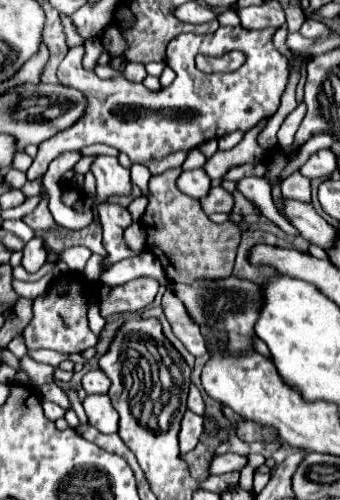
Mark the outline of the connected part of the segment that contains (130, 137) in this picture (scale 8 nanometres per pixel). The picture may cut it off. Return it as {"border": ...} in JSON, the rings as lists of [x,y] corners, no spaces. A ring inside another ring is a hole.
{"border":[[[225,26],[215,30],[213,34],[181,34],[175,36],[169,44],[167,44],[167,66],[175,70],[175,80],[171,82],[171,86],[159,90],[159,92],[151,92],[141,96],[141,102],[135,102],[135,96],[127,96],[127,86],[115,86],[115,78],[113,80],[101,80],[95,72],[89,72],[87,68],[83,68],[81,60],[85,54],[85,46],[75,46],[69,50],[69,54],[65,56],[65,60],[59,66],[59,80],[65,86],[77,88],[81,92],[85,92],[88,106],[83,118],[75,123],[73,128],[69,128],[69,132],[59,132],[57,136],[53,136],[53,140],[45,140],[39,144],[39,154],[33,160],[31,168],[27,170],[27,178],[29,180],[37,180],[47,172],[47,166],[51,160],[55,160],[57,156],[69,152],[69,150],[81,150],[83,146],[91,146],[91,144],[107,144],[117,148],[119,152],[125,152],[131,162],[147,162],[153,158],[163,158],[171,152],[177,150],[191,150],[197,148],[199,144],[211,140],[211,138],[221,138],[229,132],[235,130],[251,130],[253,126],[257,126],[261,120],[271,118],[279,104],[281,104],[281,96],[287,88],[289,82],[289,64],[293,62],[297,68],[301,68],[301,62],[307,60],[305,54],[295,56],[293,60],[285,58],[271,42],[273,36],[273,28],[265,28],[265,30],[247,30],[243,26]],[[231,50],[241,50],[245,54],[249,54],[249,62],[245,62],[239,70],[231,72],[231,74],[205,74],[199,72],[195,66],[195,56],[197,54],[207,54],[207,56],[223,56],[225,52]]]}

